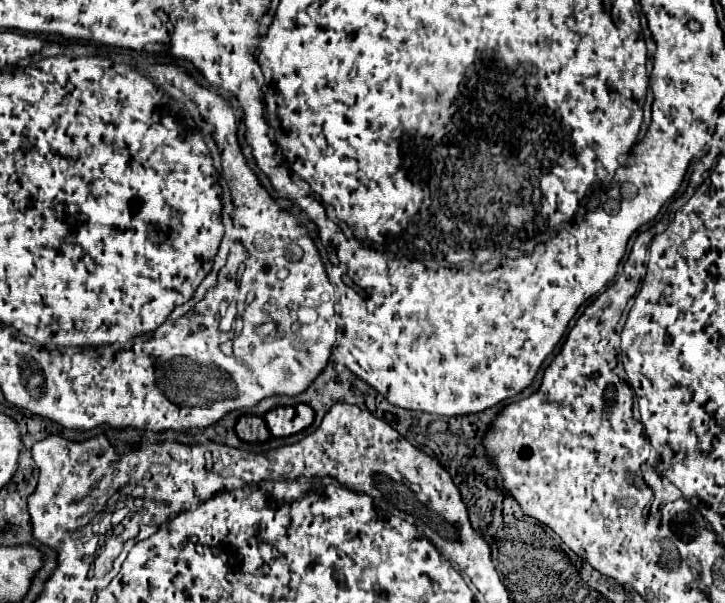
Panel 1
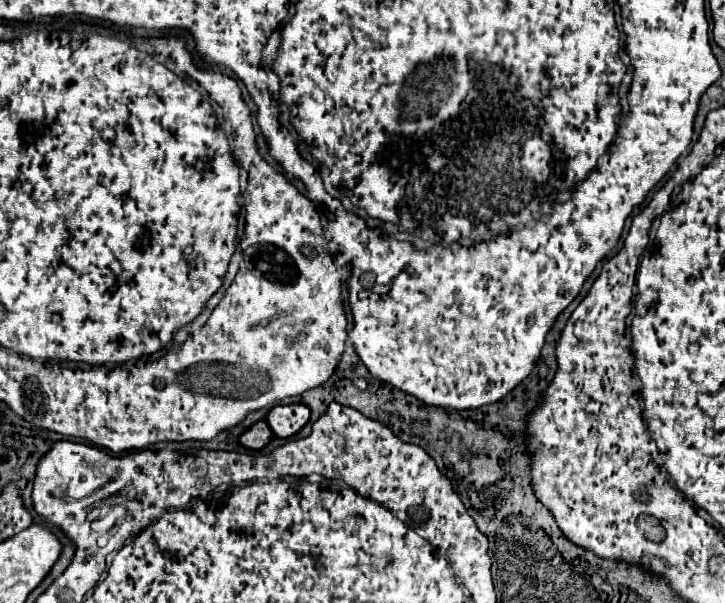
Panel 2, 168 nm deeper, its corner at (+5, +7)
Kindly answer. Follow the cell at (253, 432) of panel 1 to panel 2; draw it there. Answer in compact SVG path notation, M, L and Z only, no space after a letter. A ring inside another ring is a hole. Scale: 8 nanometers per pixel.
M258 421L256 425L252 425L252 427L240 437L240 443L242 443L246 449L258 451L258 449L266 447L266 445L272 441L272 437L274 437L274 433L272 433L272 429L268 427L268 423L266 423L266 421Z

